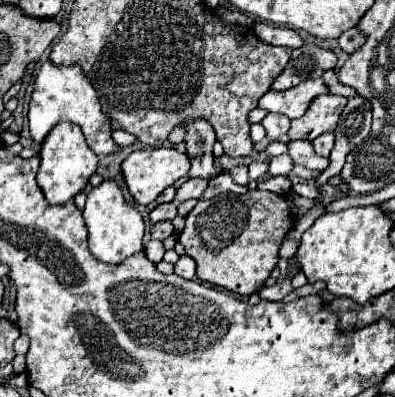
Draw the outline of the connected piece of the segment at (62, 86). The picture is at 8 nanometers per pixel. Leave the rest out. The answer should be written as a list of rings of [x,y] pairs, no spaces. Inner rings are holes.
[[[47,59],[37,73],[35,79],[35,87],[33,87],[33,97],[29,103],[29,131],[31,131],[31,139],[35,143],[41,143],[47,133],[53,129],[53,125],[57,121],[71,121],[77,123],[87,139],[87,145],[97,153],[97,155],[107,155],[117,151],[115,141],[111,139],[111,127],[109,127],[109,117],[101,111],[101,103],[99,97],[93,89],[93,85],[87,81],[87,77],[83,75],[83,71],[79,69],[79,65],[71,65],[71,67],[63,67],[63,65],[55,65],[51,63],[51,59]]]

